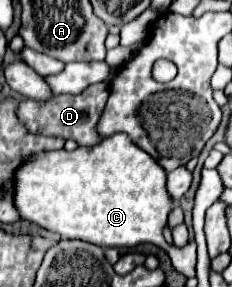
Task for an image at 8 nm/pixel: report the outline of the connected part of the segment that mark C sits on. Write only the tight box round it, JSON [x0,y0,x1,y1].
[17,133,173,249]

